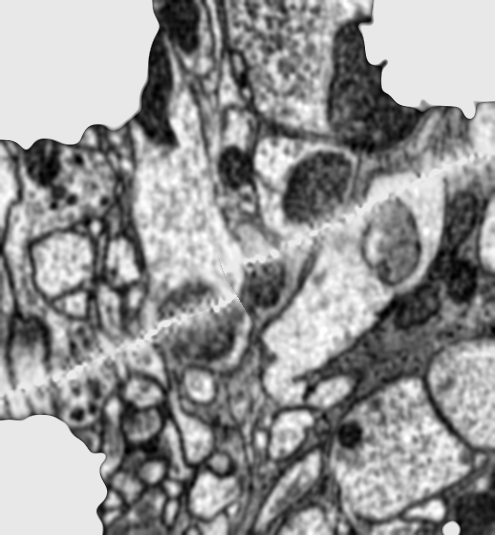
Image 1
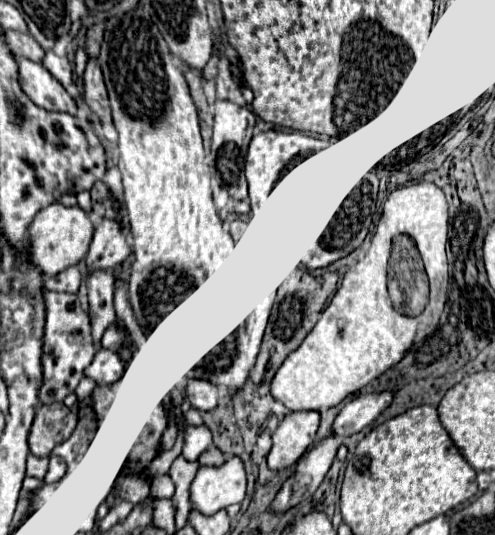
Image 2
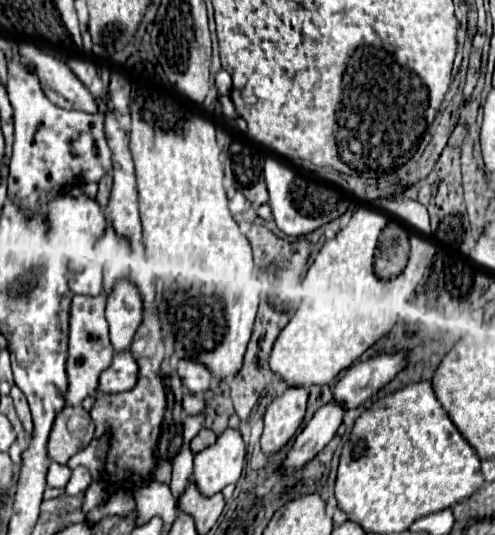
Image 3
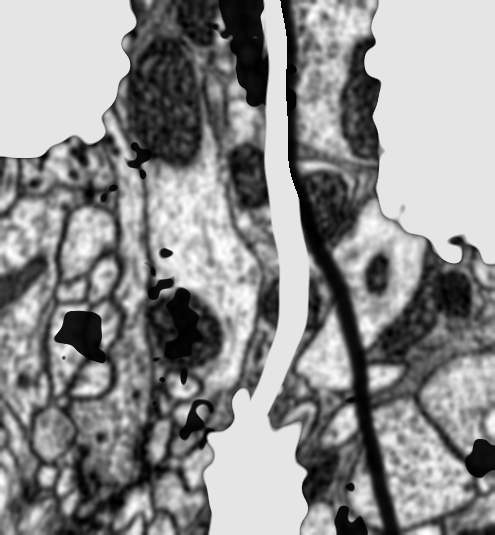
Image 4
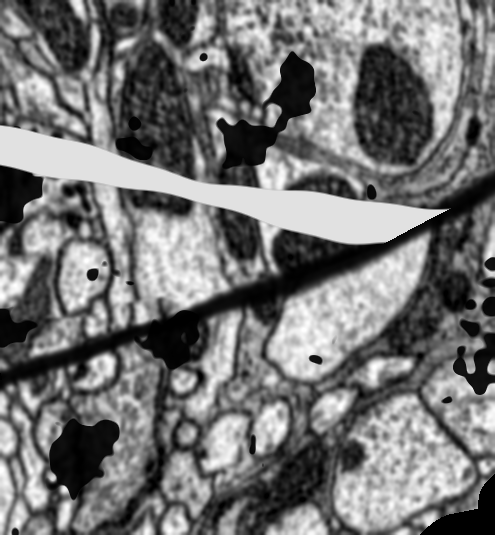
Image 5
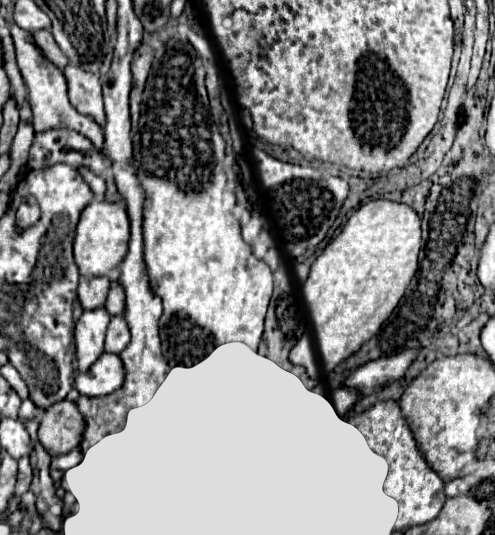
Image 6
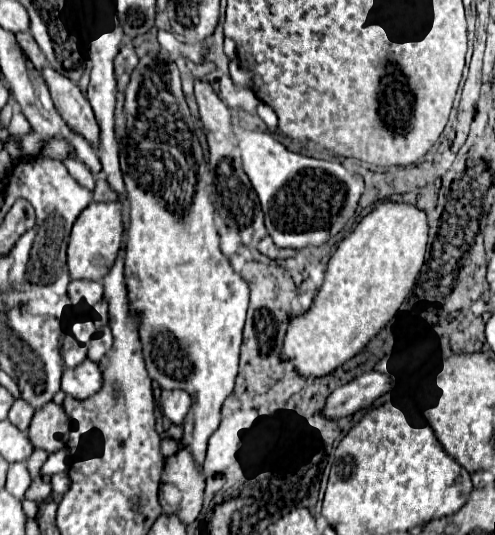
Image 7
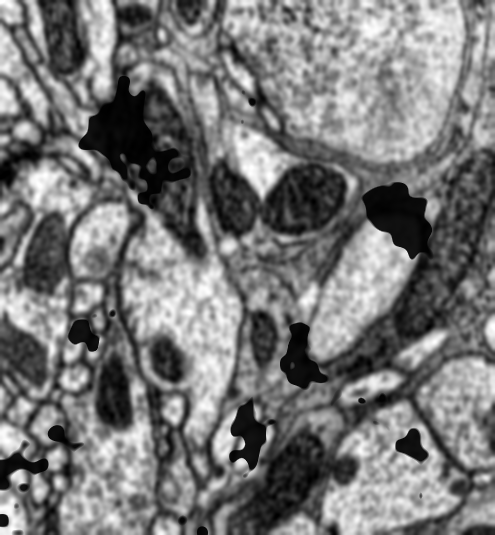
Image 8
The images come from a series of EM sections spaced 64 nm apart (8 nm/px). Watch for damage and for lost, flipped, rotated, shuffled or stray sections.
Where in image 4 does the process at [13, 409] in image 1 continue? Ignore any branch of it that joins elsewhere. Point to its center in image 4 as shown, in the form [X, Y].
[20, 445]

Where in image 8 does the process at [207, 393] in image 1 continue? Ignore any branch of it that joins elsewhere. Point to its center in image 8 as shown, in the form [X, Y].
[173, 408]

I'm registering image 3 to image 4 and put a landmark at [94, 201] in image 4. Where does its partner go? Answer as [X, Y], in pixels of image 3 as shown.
[85, 189]

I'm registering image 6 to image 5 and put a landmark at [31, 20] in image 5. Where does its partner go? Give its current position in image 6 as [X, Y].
[52, 15]

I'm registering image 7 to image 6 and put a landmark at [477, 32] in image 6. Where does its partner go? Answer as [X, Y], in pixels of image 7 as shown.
[490, 28]

